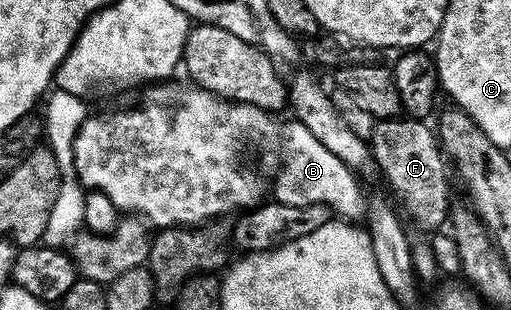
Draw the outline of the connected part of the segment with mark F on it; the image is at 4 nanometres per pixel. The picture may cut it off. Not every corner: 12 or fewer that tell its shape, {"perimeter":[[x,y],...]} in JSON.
{"perimeter":[[375,122],[368,140],[405,218],[434,233],[452,210],[435,128]]}

